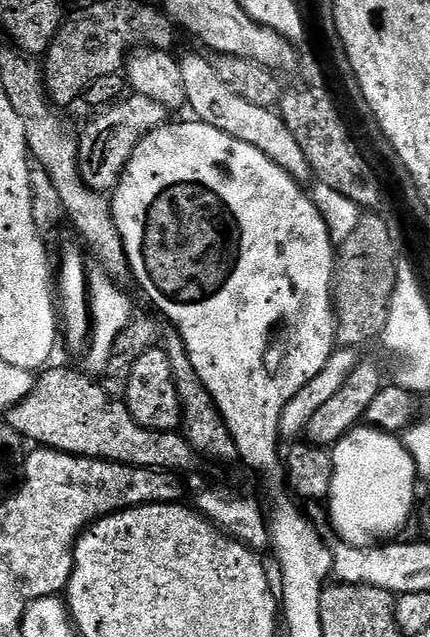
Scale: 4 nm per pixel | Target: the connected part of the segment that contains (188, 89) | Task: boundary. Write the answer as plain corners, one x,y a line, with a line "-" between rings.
187,54
184,58
178,59
181,70
181,84
185,84
186,105
191,106
191,110
196,119
229,136
233,140
241,140
245,144
253,144
257,152
265,152
273,164
277,164
289,176
300,184
307,184
312,181
313,175
309,160
305,160
305,152
301,152
301,144
293,137
293,132
283,123
283,119
270,106
252,104
250,100
245,100
229,88
217,77
217,72
213,72
210,61
199,54

